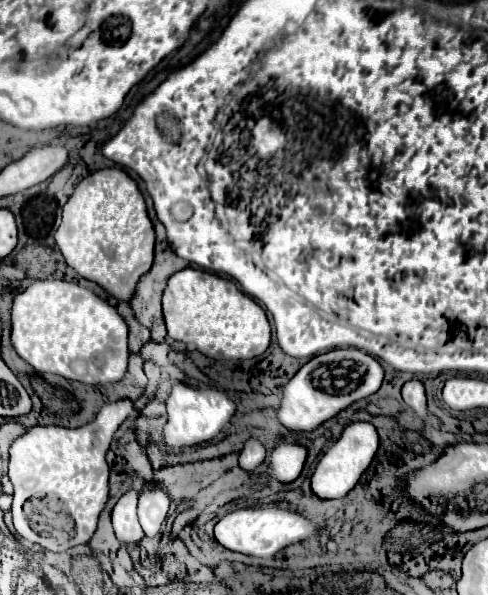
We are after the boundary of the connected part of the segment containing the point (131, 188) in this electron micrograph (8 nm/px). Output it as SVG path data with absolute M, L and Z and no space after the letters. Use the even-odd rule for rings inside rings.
M104 168L88 174L62 208L56 246L66 264L86 280L102 286L118 302L134 298L136 284L154 260L154 226L136 182L122 168Z

